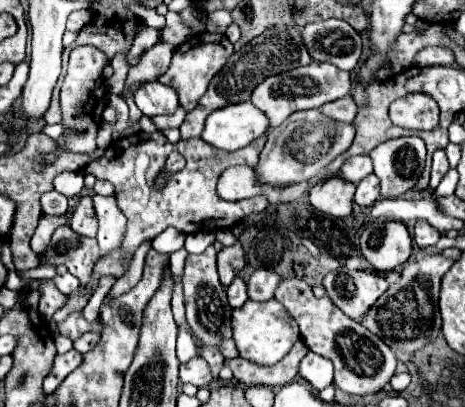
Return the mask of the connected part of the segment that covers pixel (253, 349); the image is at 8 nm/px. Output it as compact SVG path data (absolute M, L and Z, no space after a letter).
M248 300L242 308L236 308L232 312L232 338L236 342L238 354L254 364L268 366L280 362L292 344L300 338L300 330L294 322L294 318L288 316L284 306L276 300L268 302L252 302Z

